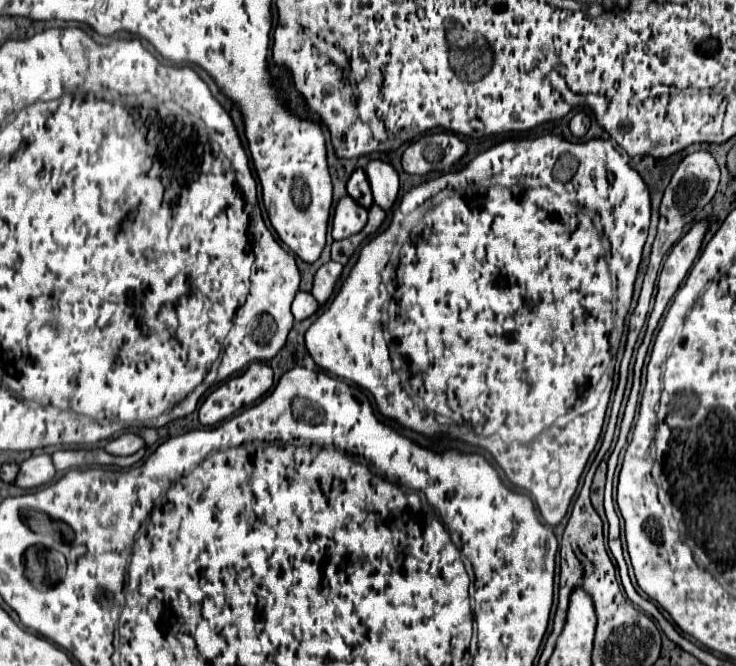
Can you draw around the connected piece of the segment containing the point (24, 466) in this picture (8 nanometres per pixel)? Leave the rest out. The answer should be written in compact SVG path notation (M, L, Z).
M43 453L37 457L29 457L27 461L21 463L21 471L17 475L15 485L23 487L23 489L31 489L31 487L39 487L45 485L49 481L53 481L55 477L55 467L51 461L51 455Z

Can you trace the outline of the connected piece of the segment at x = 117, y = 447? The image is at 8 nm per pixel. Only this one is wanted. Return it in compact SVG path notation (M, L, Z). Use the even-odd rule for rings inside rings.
M123 433L117 439L109 441L105 445L105 451L111 453L111 455L133 455L133 453L137 453L143 447L145 447L145 441L139 435L135 435L135 433Z

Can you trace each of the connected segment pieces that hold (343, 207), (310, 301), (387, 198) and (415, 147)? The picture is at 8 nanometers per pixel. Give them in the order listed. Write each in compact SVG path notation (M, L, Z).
M349 195L341 197L341 201L335 207L333 217L333 229L331 235L335 241L347 239L355 233L359 233L367 225L367 209L357 205Z
M297 293L293 305L291 305L291 311L293 311L293 317L297 321L303 321L307 317L311 317L313 313L317 313L319 309L319 303L315 301L315 297L311 293Z
M371 161L367 165L365 173L369 177L375 203L383 211L391 211L391 207L395 205L397 195L399 195L399 177L397 177L397 171L389 163Z
M453 133L423 135L403 153L403 169L409 175L447 173L467 155L467 145Z

